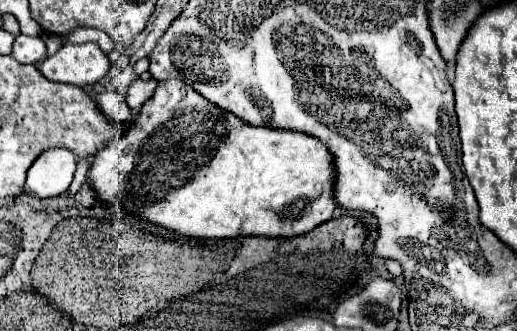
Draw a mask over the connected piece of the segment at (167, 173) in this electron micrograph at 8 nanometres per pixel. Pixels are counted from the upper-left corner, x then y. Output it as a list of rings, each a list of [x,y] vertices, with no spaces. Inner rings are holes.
[[[165,80],[159,82],[155,94],[141,106],[139,118],[111,144],[107,144],[103,150],[99,150],[93,156],[91,168],[89,168],[89,186],[95,192],[95,198],[115,210],[121,210],[125,214],[137,216],[147,220],[149,224],[155,224],[159,228],[165,228],[169,232],[187,236],[187,238],[197,238],[197,240],[231,240],[239,236],[263,236],[263,238],[293,238],[305,232],[311,232],[315,226],[327,222],[335,214],[335,200],[333,200],[333,180],[335,180],[335,168],[333,168],[333,156],[327,150],[325,144],[319,140],[301,134],[301,132],[291,132],[291,130],[273,130],[273,128],[259,128],[259,126],[249,126],[243,120],[235,118],[233,114],[213,106],[207,102],[203,96],[199,96],[193,88],[185,86],[181,80]]]

